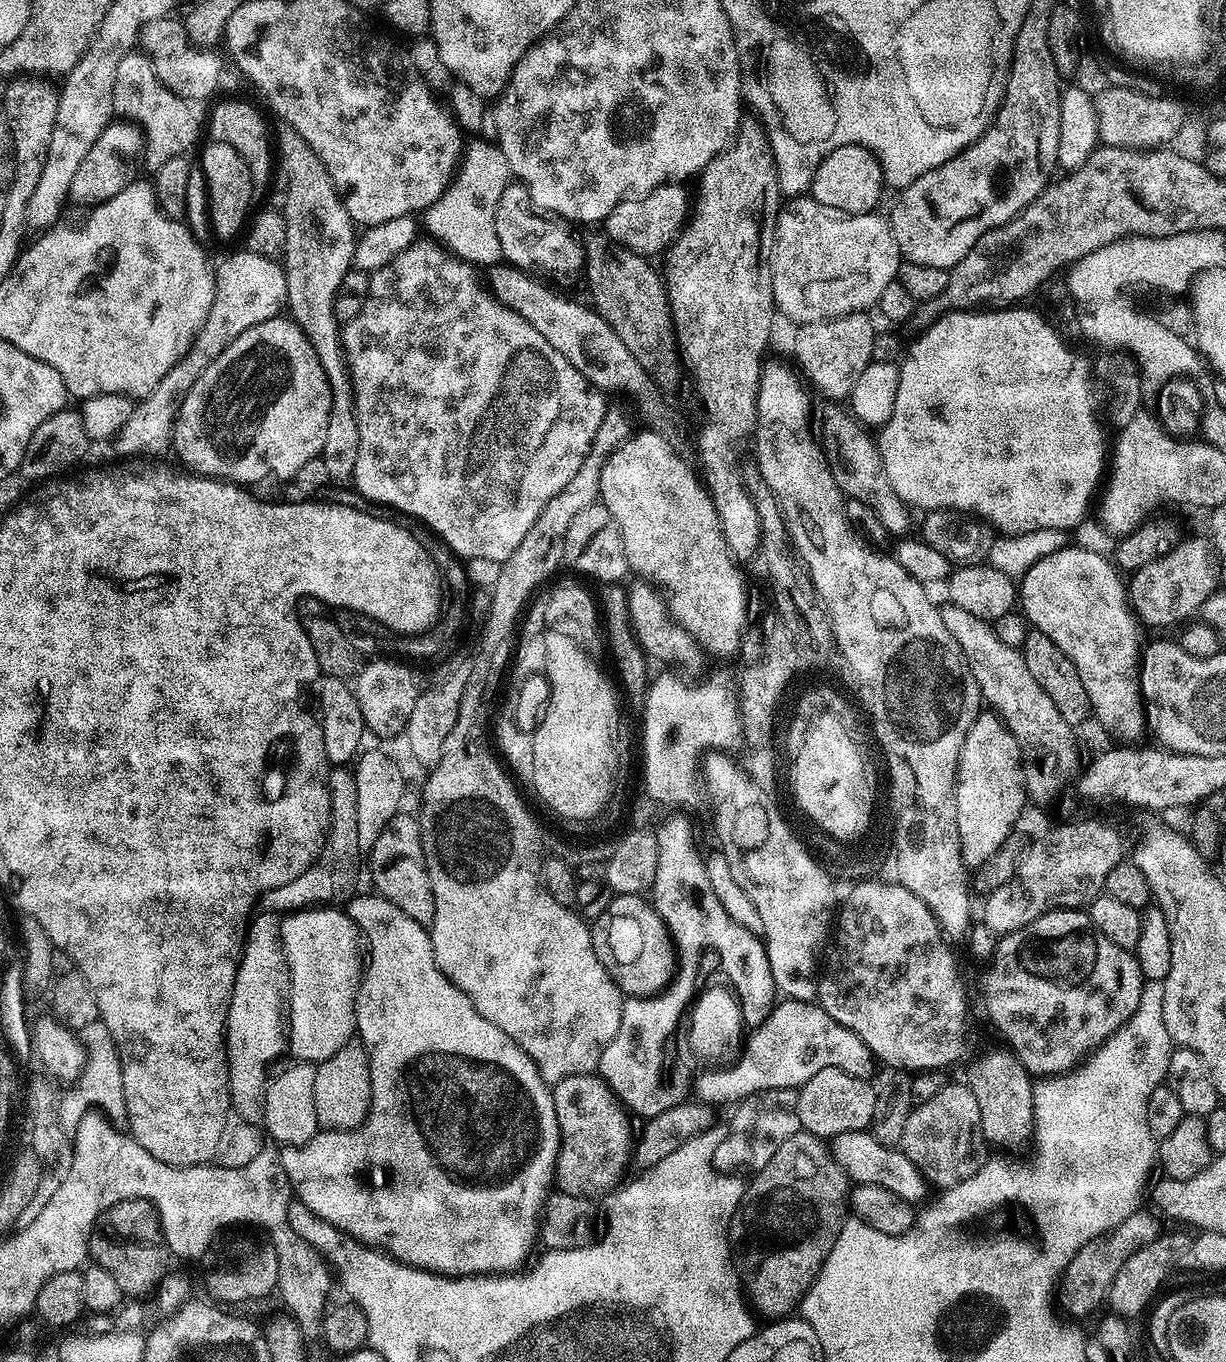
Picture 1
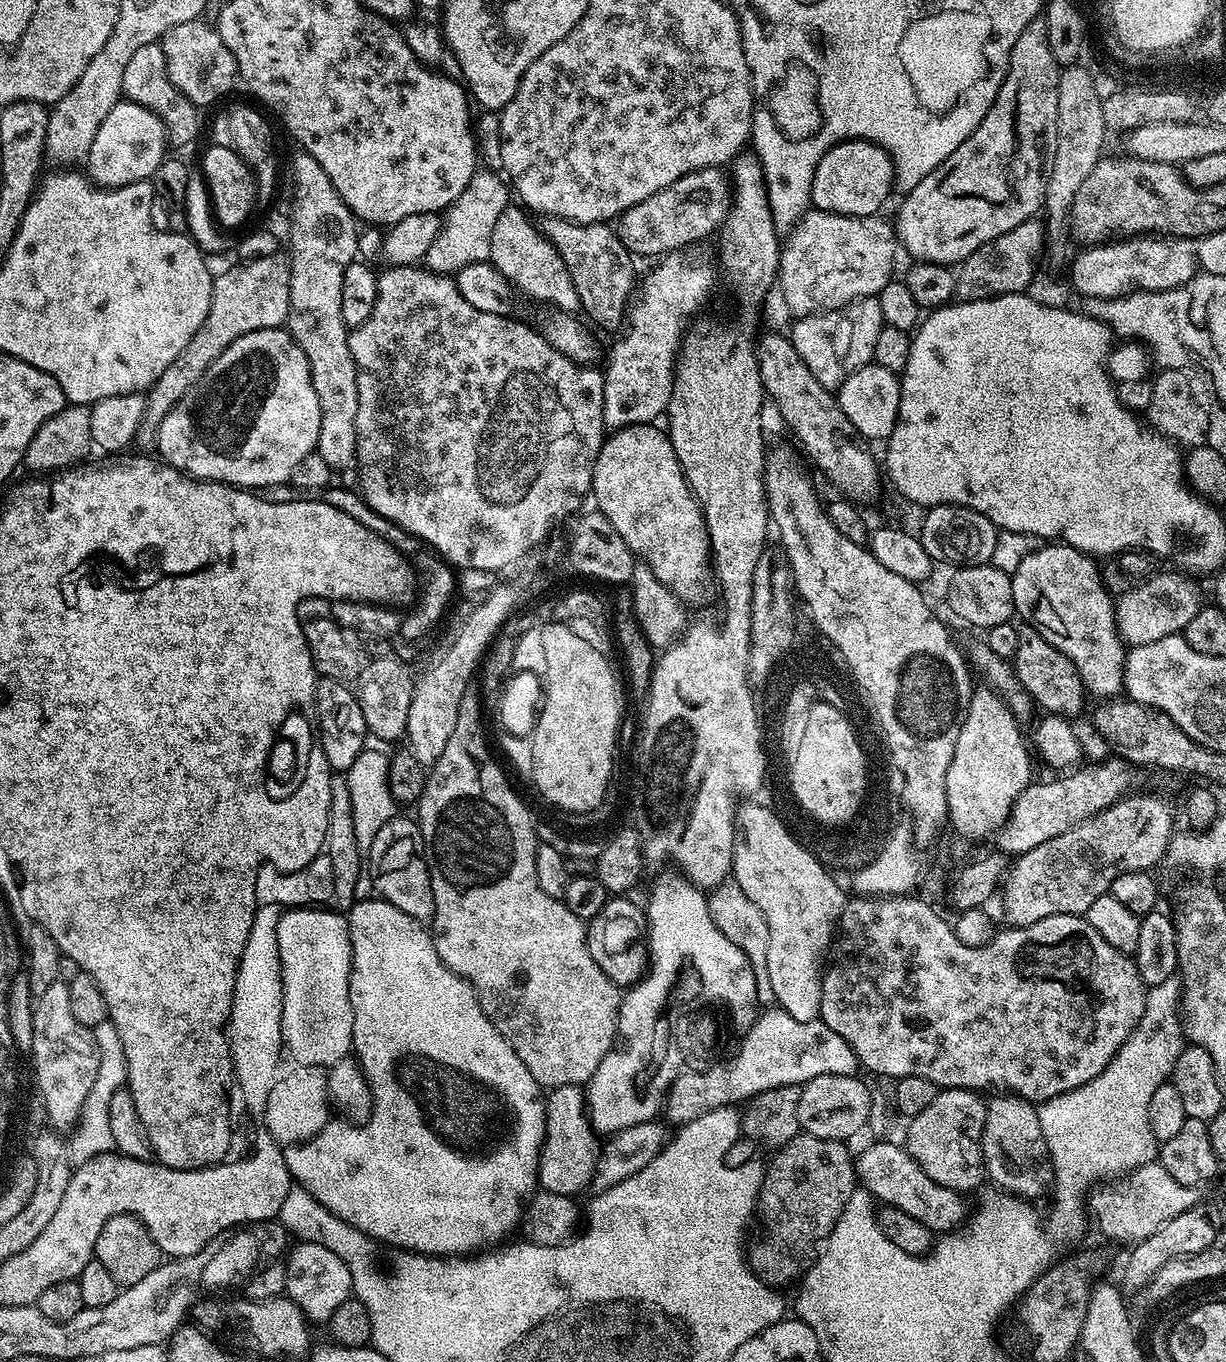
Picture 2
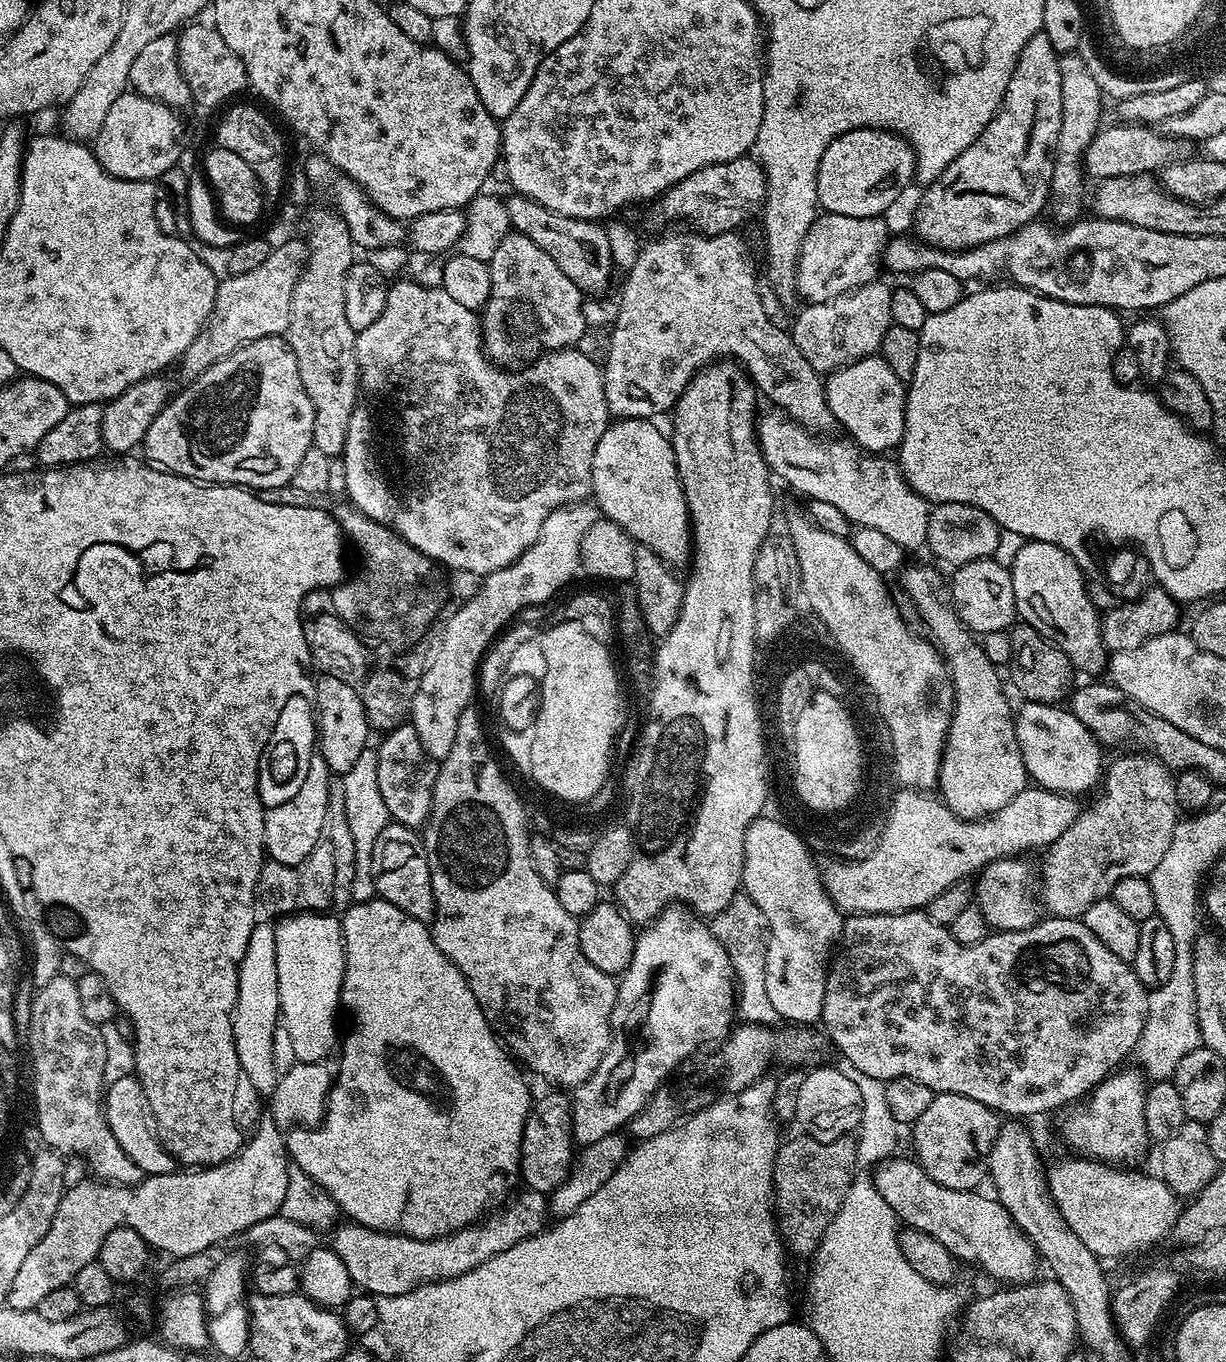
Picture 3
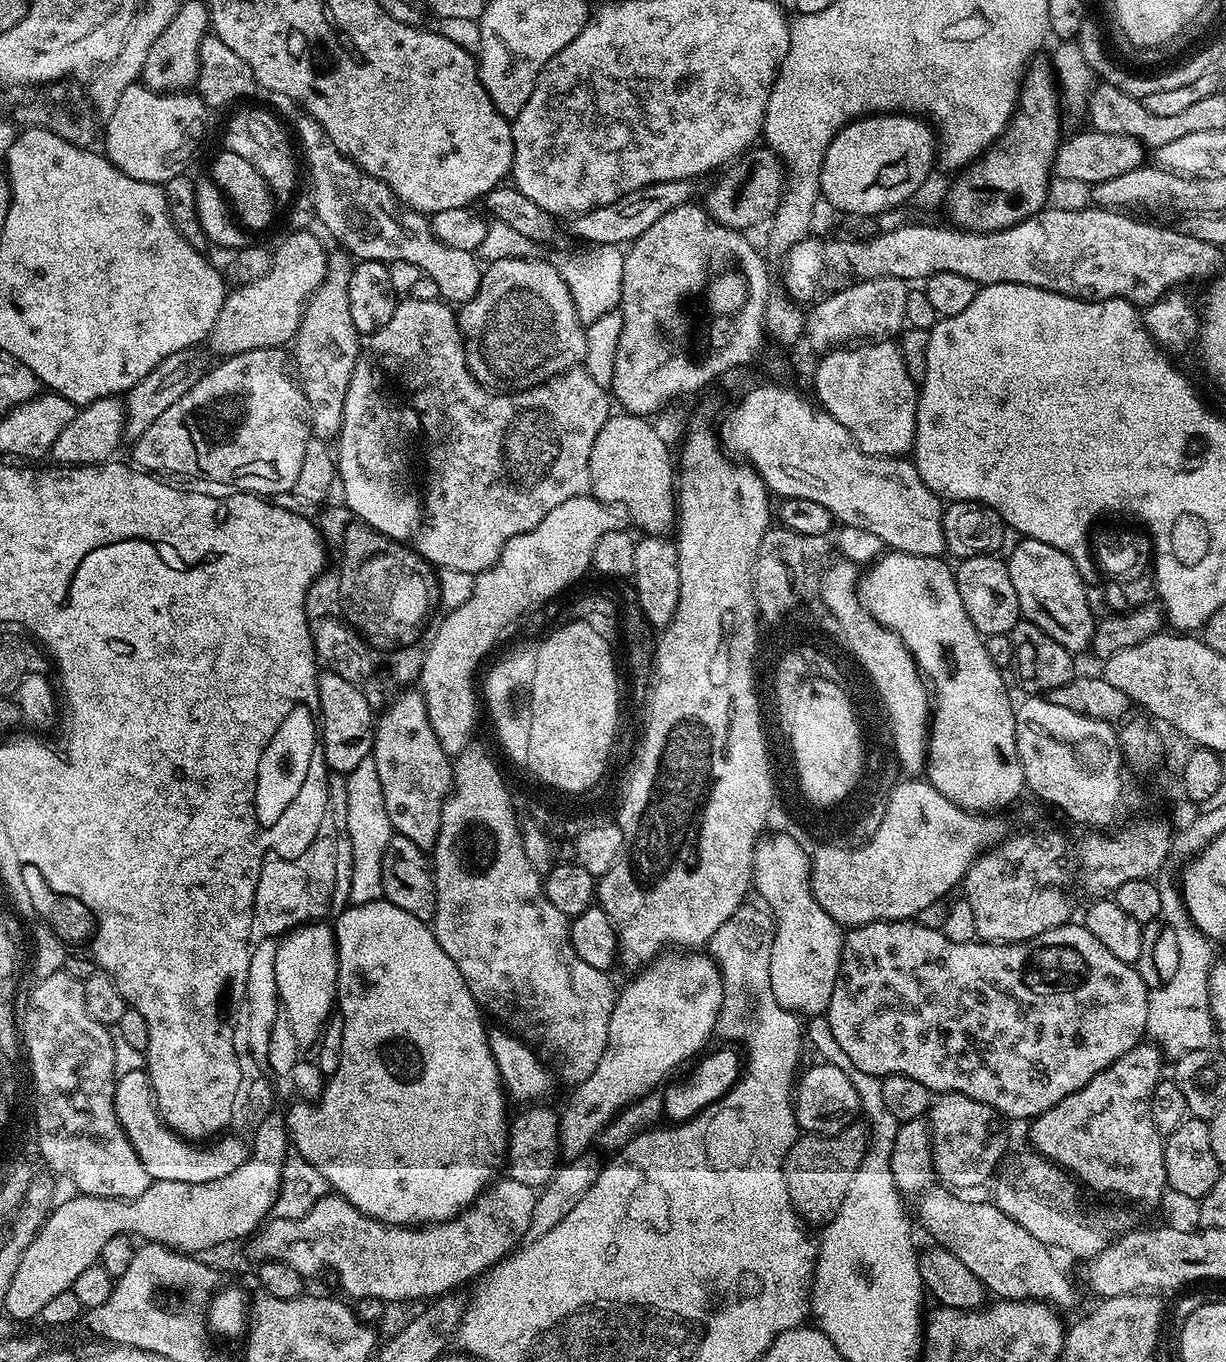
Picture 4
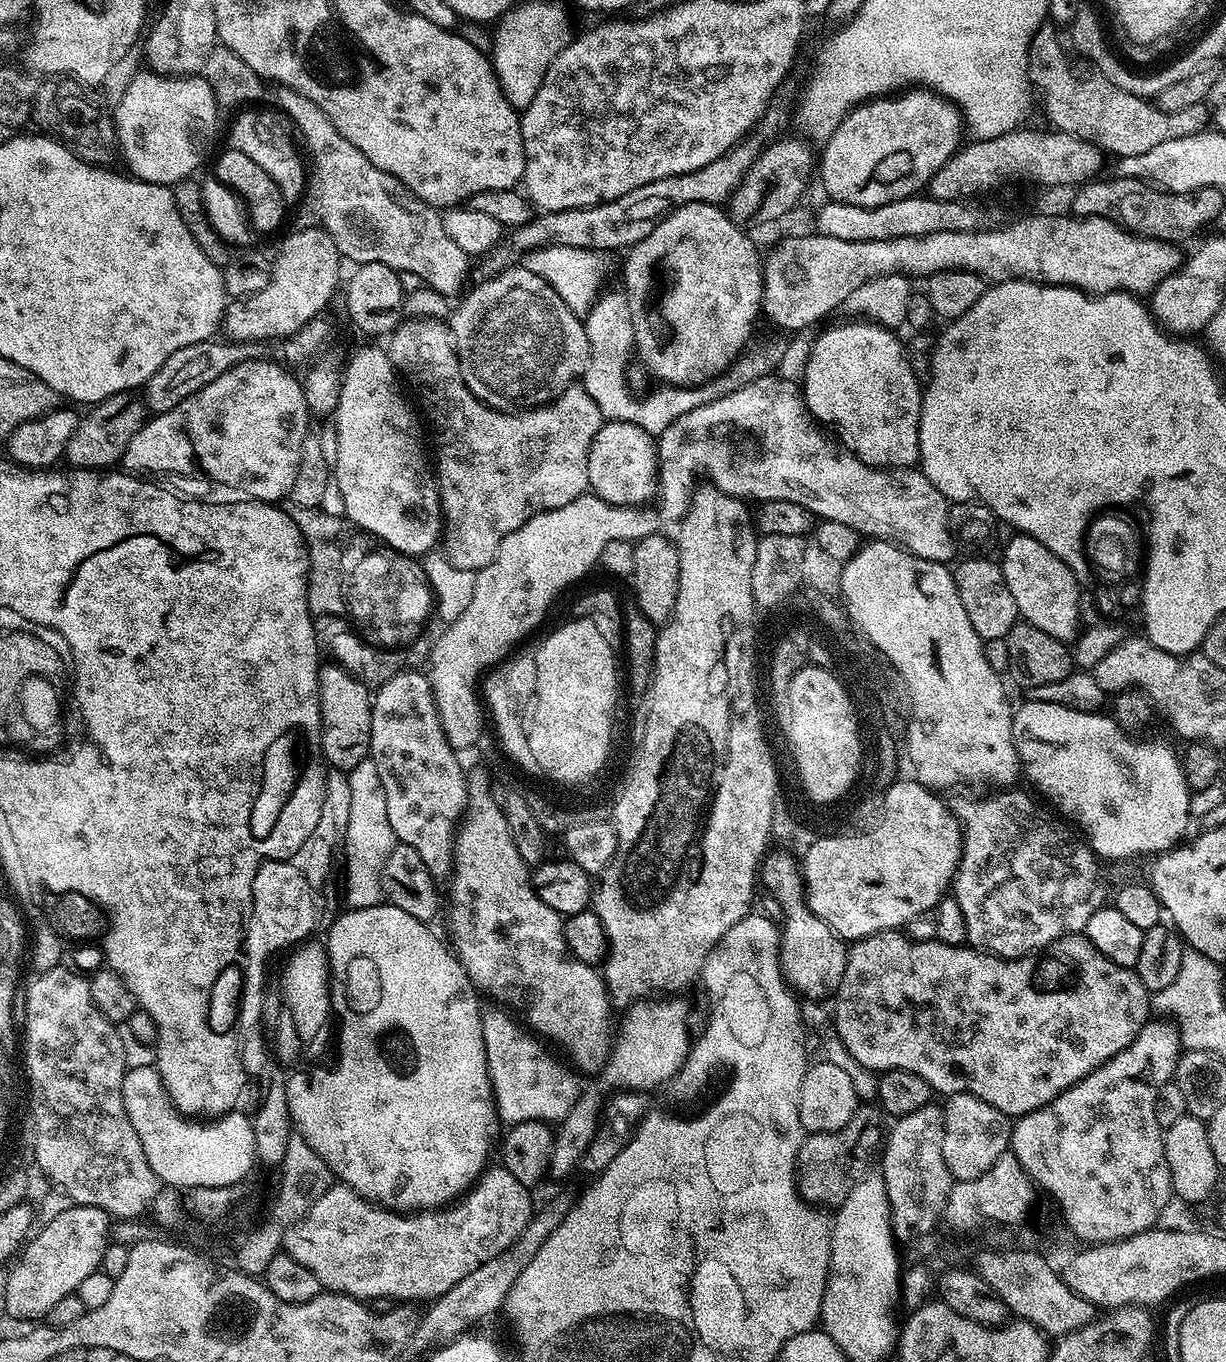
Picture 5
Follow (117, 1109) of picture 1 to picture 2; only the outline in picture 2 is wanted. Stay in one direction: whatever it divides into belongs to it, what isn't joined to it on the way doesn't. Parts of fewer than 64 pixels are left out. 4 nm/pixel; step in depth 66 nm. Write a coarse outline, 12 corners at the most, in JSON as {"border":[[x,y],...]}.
{"border":[[111,1020],[93,1028],[98,1074],[66,1140],[70,1166],[115,1149],[110,1100],[128,1079]]}

